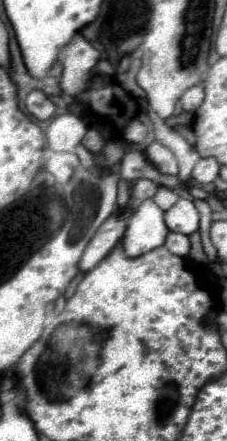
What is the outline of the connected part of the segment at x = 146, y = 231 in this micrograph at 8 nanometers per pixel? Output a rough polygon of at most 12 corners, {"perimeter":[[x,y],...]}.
{"perimeter":[[144,199],[124,233],[124,251],[144,255],[164,243],[164,211]]}

